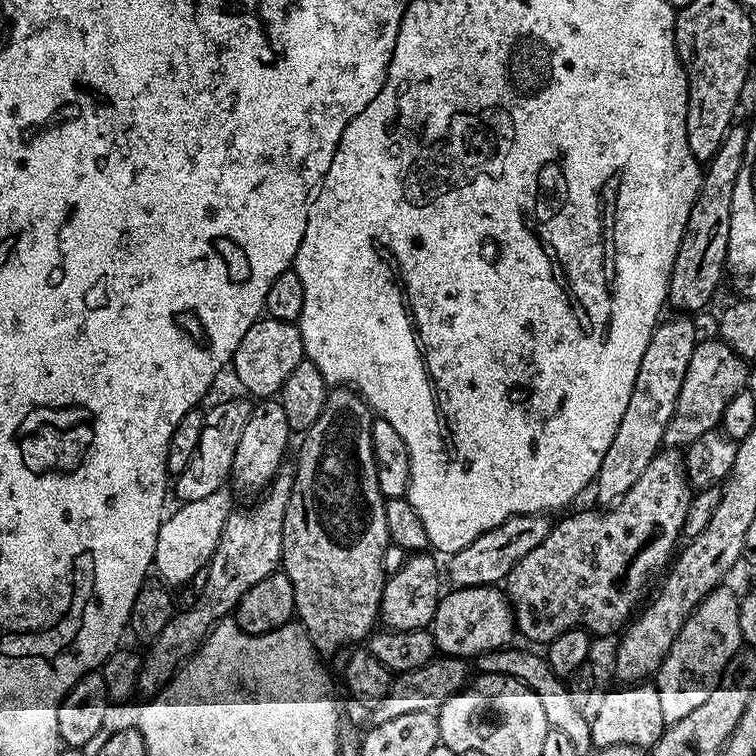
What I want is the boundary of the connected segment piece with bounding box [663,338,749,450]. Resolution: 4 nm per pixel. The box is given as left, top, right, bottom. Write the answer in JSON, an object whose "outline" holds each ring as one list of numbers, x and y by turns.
{"outline":[[701,339,696,345,694,354,690,354,690,366,686,366,686,376,674,406,672,420,664,431,665,445,680,450,693,444,698,437,713,431,721,423,724,410,730,398,745,391,748,380,748,368,743,356,739,356,734,349,729,348,723,340]]}

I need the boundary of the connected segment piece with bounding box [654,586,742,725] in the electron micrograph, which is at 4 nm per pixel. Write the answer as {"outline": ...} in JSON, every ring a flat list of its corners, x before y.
{"outline":[[721,586,692,609,691,616,676,633,676,638,654,677,665,725,686,718,686,714,690,714,697,706,702,706,702,702,706,702,706,698,723,676,724,667,728,665,730,658,741,651,739,609,738,596,728,586]]}

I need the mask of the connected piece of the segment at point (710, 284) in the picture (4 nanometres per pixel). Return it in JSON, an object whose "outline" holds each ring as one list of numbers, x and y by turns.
{"outline":[[740,122,733,123,703,169,700,189,694,198,694,206,690,210,690,218,686,222,686,230,682,234,682,242,678,246,668,283,667,303,676,307,673,309,696,314,699,308,706,307,715,298,716,287,719,286,720,279,726,276,734,182,738,178,738,170,742,170,747,141,747,127,743,123,740,125]]}

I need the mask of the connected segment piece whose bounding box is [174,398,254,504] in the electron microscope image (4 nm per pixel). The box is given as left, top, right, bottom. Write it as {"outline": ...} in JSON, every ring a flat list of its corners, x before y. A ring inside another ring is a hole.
{"outline":[[243,399,224,400,204,412,202,438,198,438,198,450,186,466,186,470,182,470,182,474,174,480,174,492,176,488,177,501,180,504,199,502,201,498,214,494,214,490,223,488,229,483,238,441,242,438,242,430,246,422,250,422,250,414,254,407,251,399]]}

